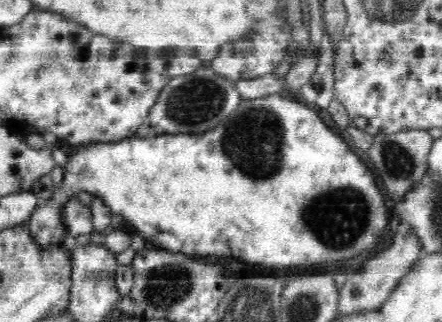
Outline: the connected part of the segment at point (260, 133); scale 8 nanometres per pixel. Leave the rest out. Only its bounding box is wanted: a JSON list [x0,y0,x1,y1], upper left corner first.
[26,94,390,275]

